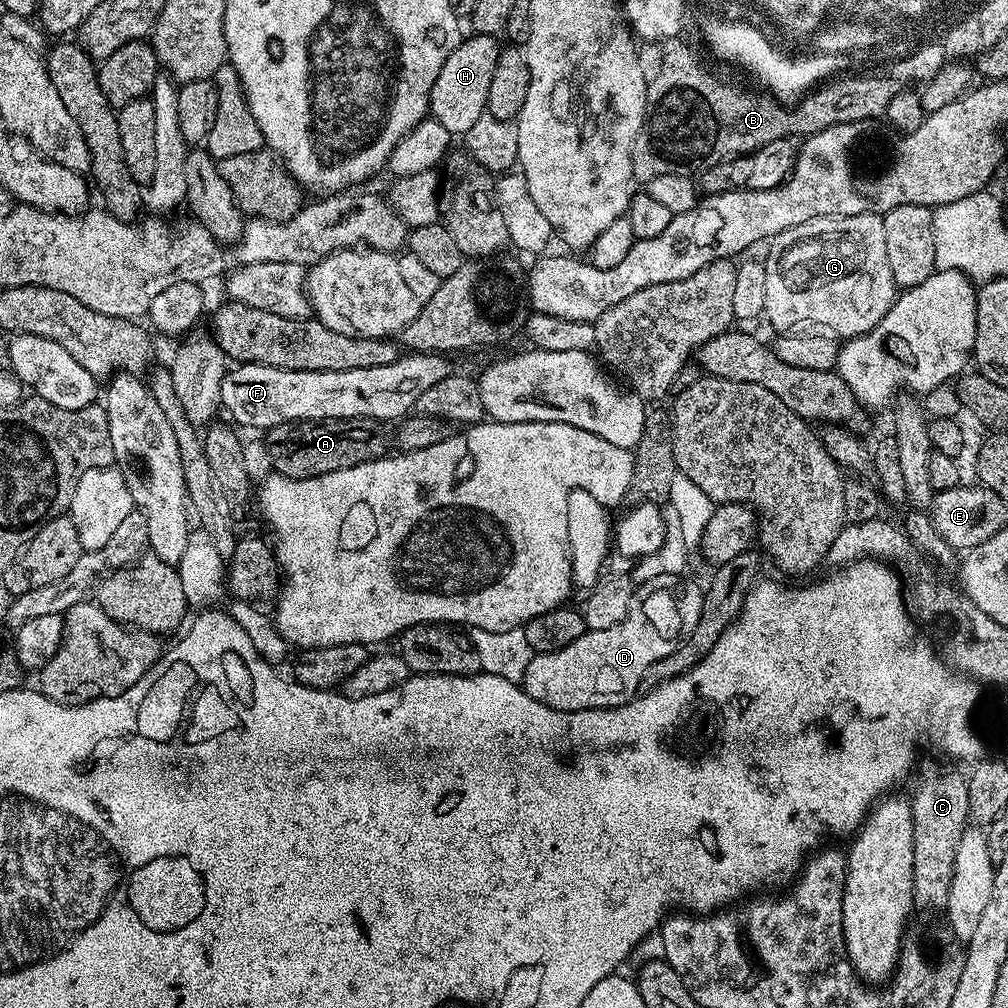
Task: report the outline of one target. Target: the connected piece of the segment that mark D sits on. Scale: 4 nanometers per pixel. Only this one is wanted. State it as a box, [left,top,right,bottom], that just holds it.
[522,574,704,712]

